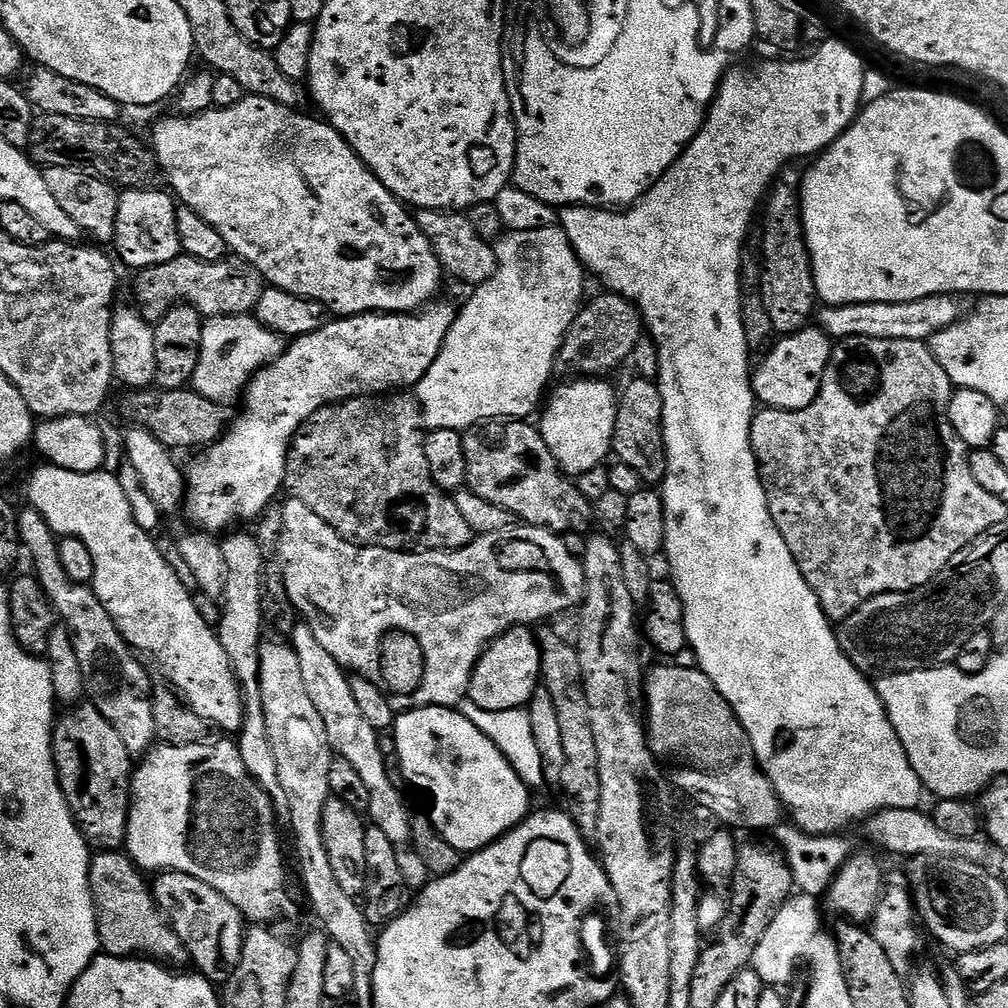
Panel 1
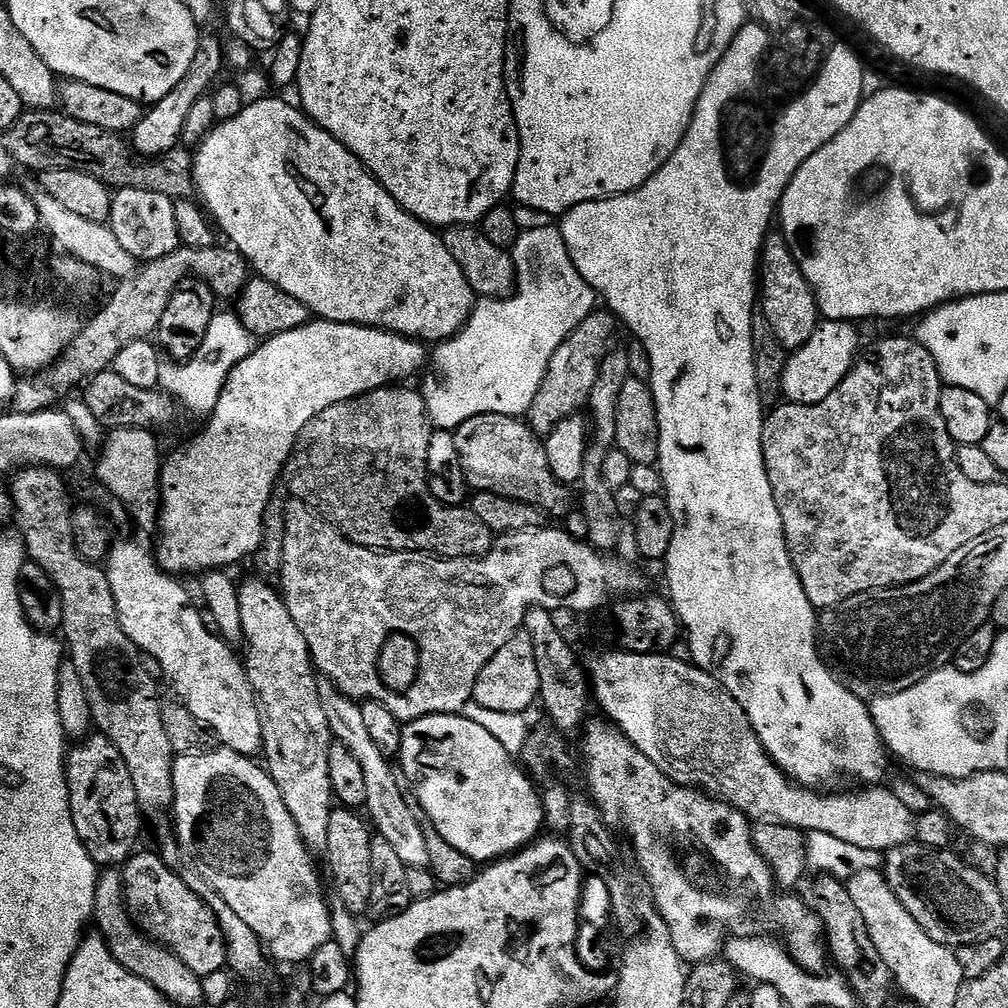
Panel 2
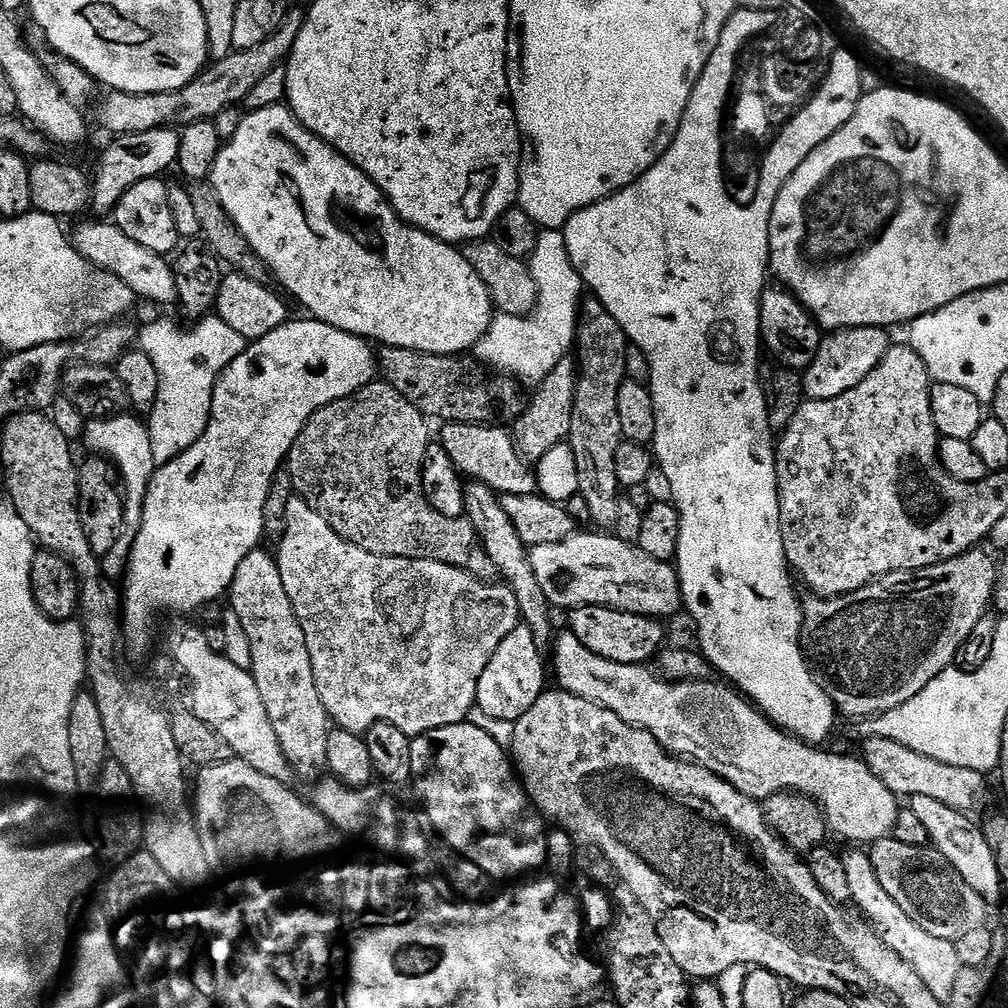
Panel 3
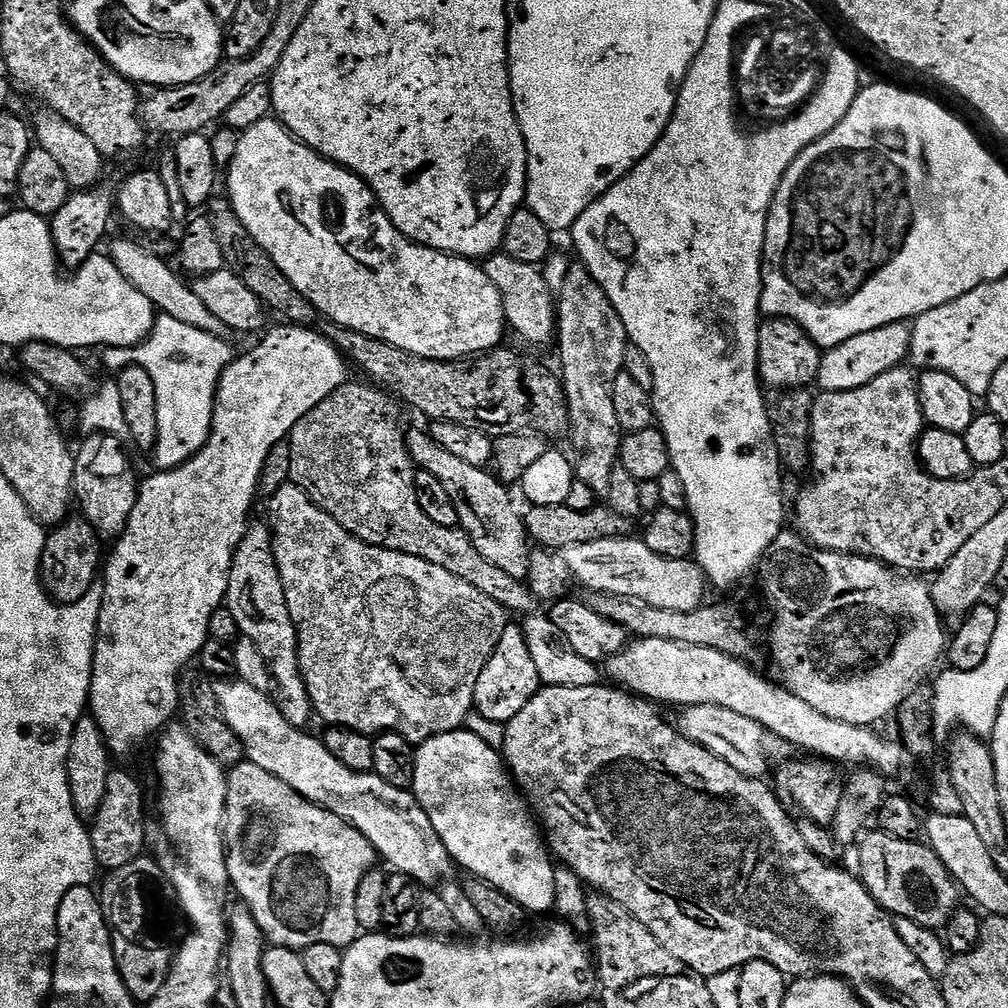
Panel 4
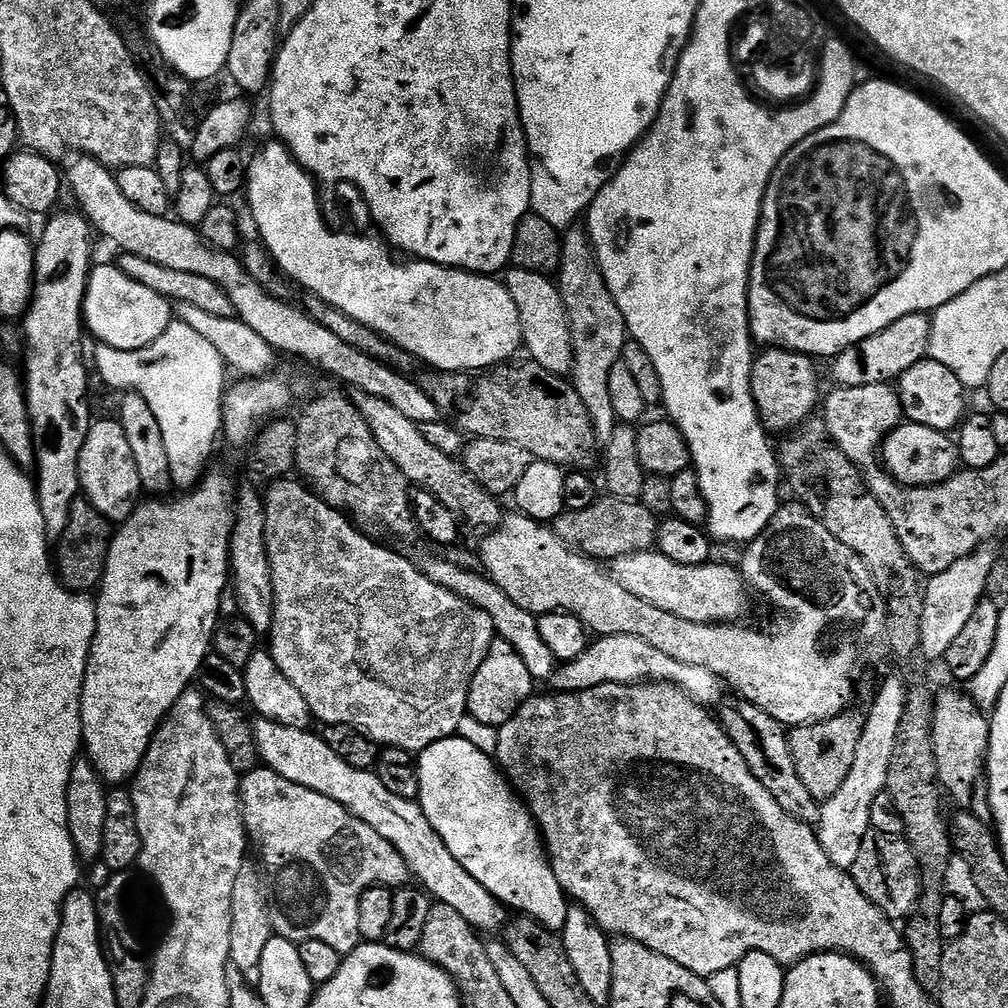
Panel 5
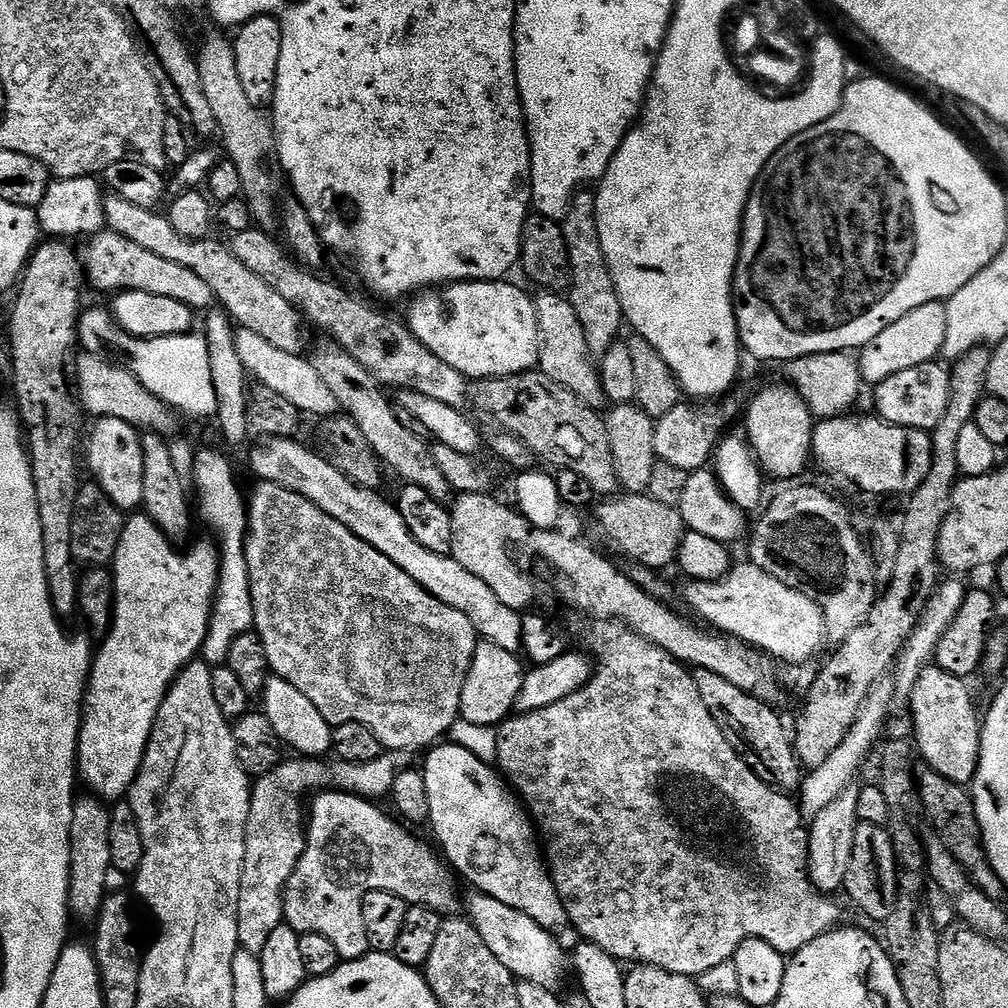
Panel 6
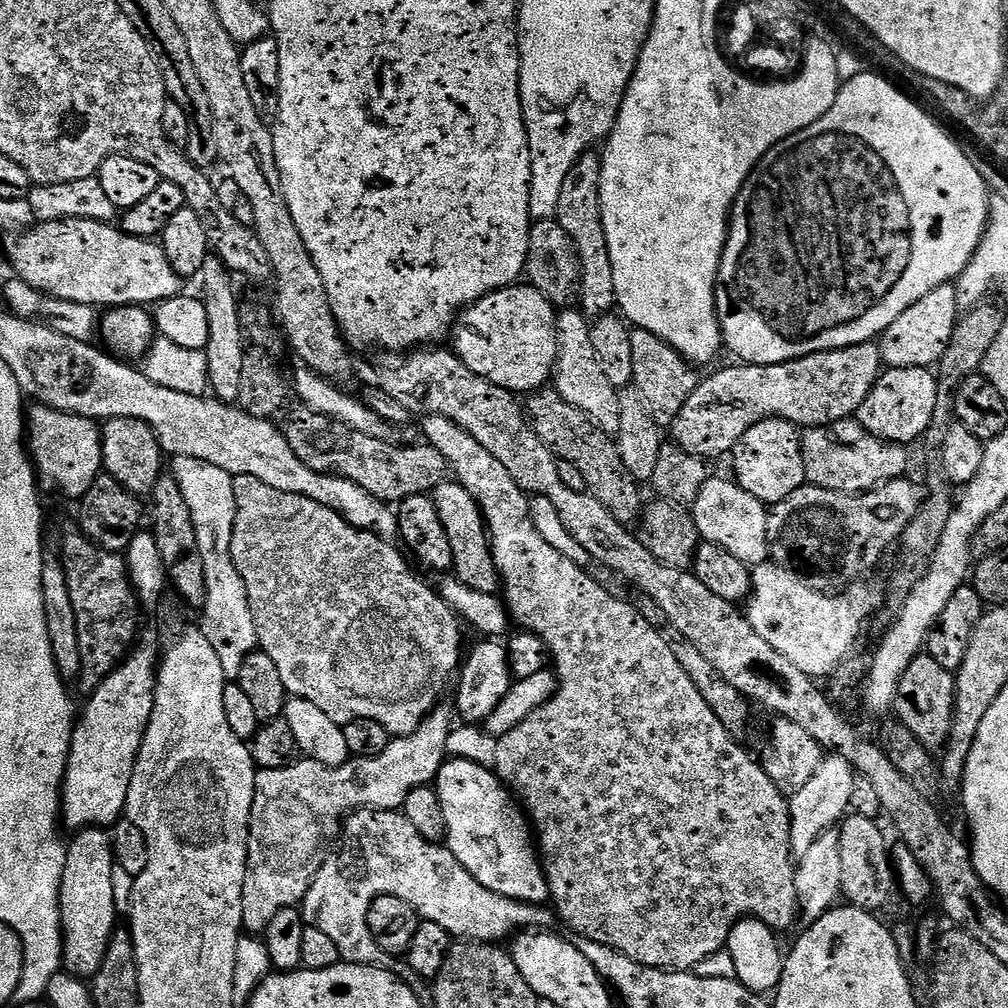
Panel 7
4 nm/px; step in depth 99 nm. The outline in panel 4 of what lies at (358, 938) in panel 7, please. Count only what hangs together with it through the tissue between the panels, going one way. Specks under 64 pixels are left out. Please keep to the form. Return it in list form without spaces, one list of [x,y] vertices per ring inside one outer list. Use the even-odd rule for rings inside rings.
[[[247,762],[231,765],[226,790],[224,847],[228,853],[231,887],[236,887],[239,899],[258,922],[269,945],[302,950],[314,946],[314,942],[327,942],[343,950],[361,935],[358,914],[354,914],[354,898],[358,898],[362,878],[377,867],[374,846],[354,830],[350,822],[302,798],[302,794],[290,790],[282,778],[274,778],[274,774],[262,770],[262,766]]]

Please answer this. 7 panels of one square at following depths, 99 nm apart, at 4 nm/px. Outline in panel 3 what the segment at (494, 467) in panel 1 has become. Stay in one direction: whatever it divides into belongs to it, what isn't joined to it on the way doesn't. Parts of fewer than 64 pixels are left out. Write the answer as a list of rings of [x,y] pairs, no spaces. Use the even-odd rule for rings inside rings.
[[[457,420],[445,423],[438,436],[439,444],[450,454],[450,462],[459,470],[461,477],[485,484],[497,494],[533,495],[537,491],[536,473],[529,461],[520,454],[511,431],[507,427],[491,424],[463,424]]]

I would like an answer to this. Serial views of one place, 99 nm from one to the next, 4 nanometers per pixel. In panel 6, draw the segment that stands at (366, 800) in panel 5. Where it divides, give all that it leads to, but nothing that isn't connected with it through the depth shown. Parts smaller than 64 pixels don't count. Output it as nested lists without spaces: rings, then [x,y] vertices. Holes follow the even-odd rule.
[[[476,890],[468,900],[467,919],[482,934],[482,942],[490,946],[494,958],[506,966],[519,981],[529,980],[543,988],[559,989],[564,975],[570,972],[570,956],[559,944],[553,933],[547,932],[534,918],[522,914],[522,910],[514,910],[506,906],[506,902],[498,902],[498,898],[487,896],[484,892]]]

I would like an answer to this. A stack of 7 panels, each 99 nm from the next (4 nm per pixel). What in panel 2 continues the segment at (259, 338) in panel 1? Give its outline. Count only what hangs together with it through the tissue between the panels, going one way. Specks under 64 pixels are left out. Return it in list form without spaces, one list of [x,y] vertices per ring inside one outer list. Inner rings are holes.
[[[217,311],[210,322],[210,330],[206,330],[206,338],[202,338],[202,346],[198,346],[189,360],[161,363],[160,388],[173,396],[185,413],[193,412],[196,416],[207,418],[211,416],[214,406],[218,406],[218,398],[222,394],[222,386],[226,386],[230,370],[245,360],[256,349],[257,343],[257,337],[252,336],[246,326],[242,326],[235,311]]]

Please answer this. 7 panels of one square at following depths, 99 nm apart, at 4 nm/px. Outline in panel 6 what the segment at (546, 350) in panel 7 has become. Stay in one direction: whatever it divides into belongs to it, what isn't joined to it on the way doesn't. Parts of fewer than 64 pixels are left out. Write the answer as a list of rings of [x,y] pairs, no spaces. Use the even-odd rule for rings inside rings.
[[[470,280],[437,286],[411,297],[408,329],[442,362],[454,366],[469,381],[521,376],[540,362],[540,331],[536,302],[516,284],[504,280]]]

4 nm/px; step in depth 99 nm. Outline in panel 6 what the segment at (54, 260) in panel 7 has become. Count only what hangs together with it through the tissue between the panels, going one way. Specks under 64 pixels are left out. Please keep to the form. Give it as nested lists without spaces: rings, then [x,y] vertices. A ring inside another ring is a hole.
[[[105,230],[92,236],[82,250],[82,263],[87,283],[92,284],[100,292],[117,294],[128,291],[142,291],[163,298],[172,298],[182,302],[193,310],[208,310],[213,307],[214,297],[210,286],[198,278],[186,266],[178,266],[178,262],[170,262],[167,258],[158,258],[150,250],[130,242],[130,238],[122,238],[122,234]]]

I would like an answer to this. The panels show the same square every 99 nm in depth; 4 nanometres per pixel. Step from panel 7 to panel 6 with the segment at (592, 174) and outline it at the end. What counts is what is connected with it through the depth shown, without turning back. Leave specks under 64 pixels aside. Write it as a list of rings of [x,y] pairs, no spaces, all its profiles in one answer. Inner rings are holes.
[[[577,191],[572,197],[572,205],[568,207],[568,213],[564,215],[562,227],[566,238],[566,250],[570,254],[570,270],[572,282],[567,289],[568,300],[574,306],[574,314],[578,314],[578,322],[582,322],[582,334],[586,334],[586,346],[592,352],[593,357],[599,358],[610,350],[610,346],[617,343],[620,327],[625,327],[624,311],[618,298],[618,290],[614,286],[614,278],[608,269],[606,258],[602,254],[602,242],[598,238],[598,222],[596,221],[596,197],[591,191]]]

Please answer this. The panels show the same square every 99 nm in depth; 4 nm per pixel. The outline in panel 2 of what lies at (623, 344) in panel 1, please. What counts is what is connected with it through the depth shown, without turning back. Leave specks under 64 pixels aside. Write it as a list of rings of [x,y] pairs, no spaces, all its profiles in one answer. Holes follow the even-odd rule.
[[[597,310],[592,312],[578,325],[573,332],[554,350],[554,358],[550,358],[550,366],[546,366],[546,378],[542,378],[542,386],[526,414],[526,423],[537,436],[546,438],[562,422],[566,422],[571,416],[583,413],[588,406],[590,390],[594,390],[594,382],[598,382],[598,370],[600,363],[604,361],[604,355],[613,347],[612,339],[616,336],[618,321],[611,312]]]

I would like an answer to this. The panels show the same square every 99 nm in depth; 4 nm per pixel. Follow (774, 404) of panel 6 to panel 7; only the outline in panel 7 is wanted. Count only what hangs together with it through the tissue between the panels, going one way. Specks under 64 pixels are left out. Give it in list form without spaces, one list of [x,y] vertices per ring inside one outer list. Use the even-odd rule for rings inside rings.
[[[777,416],[750,426],[750,430],[746,430],[742,438],[738,438],[730,453],[732,468],[736,471],[736,483],[742,490],[746,490],[746,494],[754,494],[754,498],[758,498],[766,506],[774,506],[790,498],[794,490],[805,487],[806,484],[801,439],[802,432],[797,425]]]

